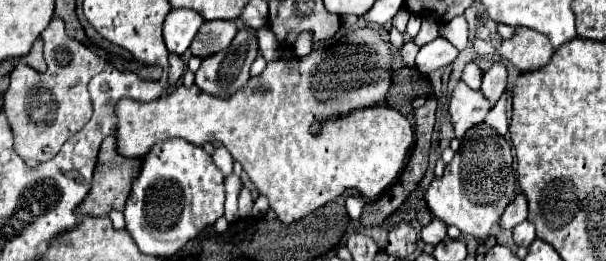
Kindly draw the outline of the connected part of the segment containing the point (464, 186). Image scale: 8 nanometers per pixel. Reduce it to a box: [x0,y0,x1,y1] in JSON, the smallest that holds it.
[426,123,516,239]

